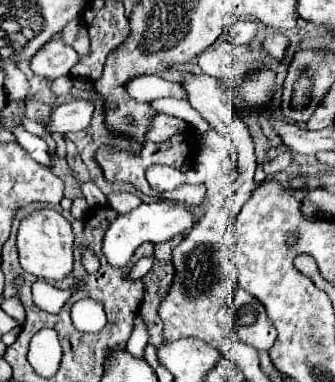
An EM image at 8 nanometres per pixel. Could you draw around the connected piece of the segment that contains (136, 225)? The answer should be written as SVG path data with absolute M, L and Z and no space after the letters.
M151 202L151 204L139 204L135 210L131 210L129 214L121 214L117 216L107 234L105 234L105 242L103 242L103 254L107 258L109 264L113 266L125 266L129 262L129 258L133 256L133 252L143 244L143 242L167 242L177 234L187 234L191 230L191 222L193 222L193 212L187 210L183 204L177 202Z

